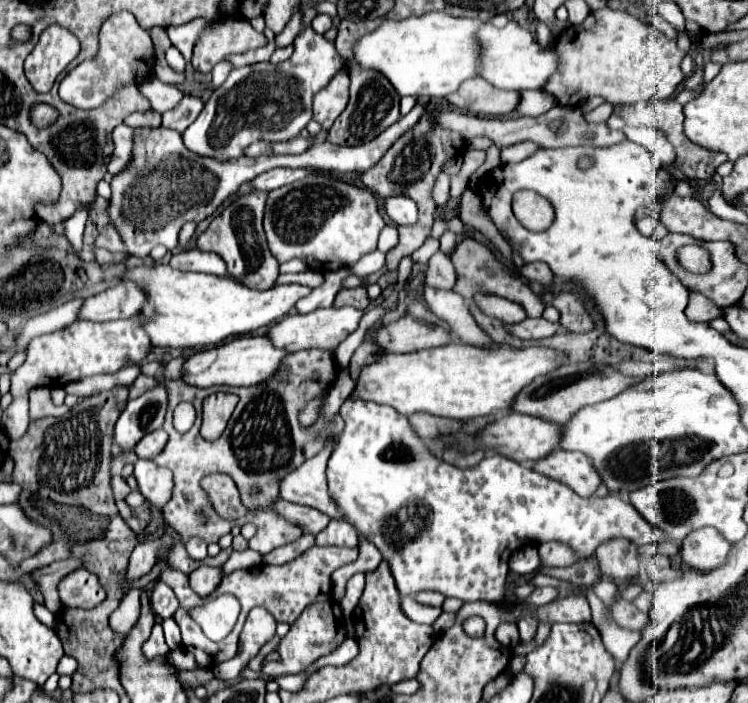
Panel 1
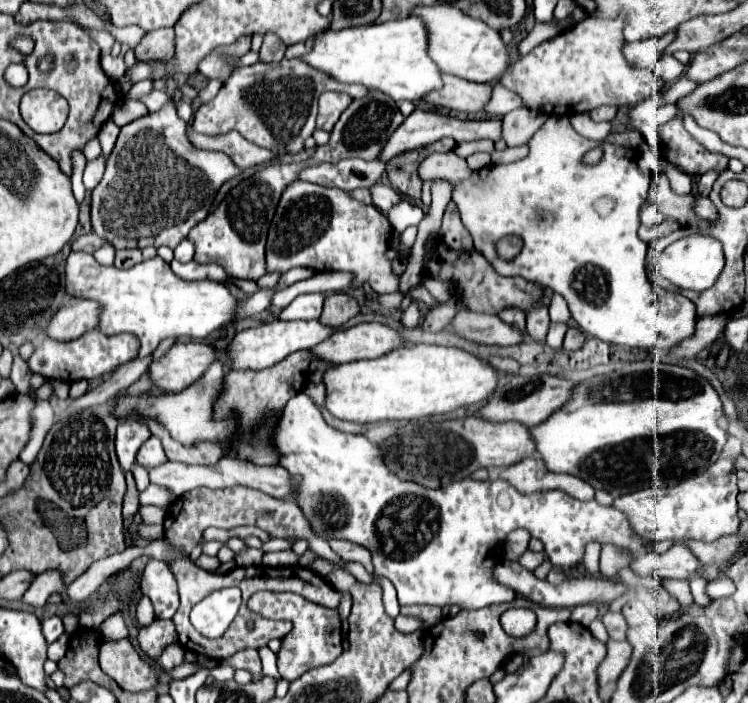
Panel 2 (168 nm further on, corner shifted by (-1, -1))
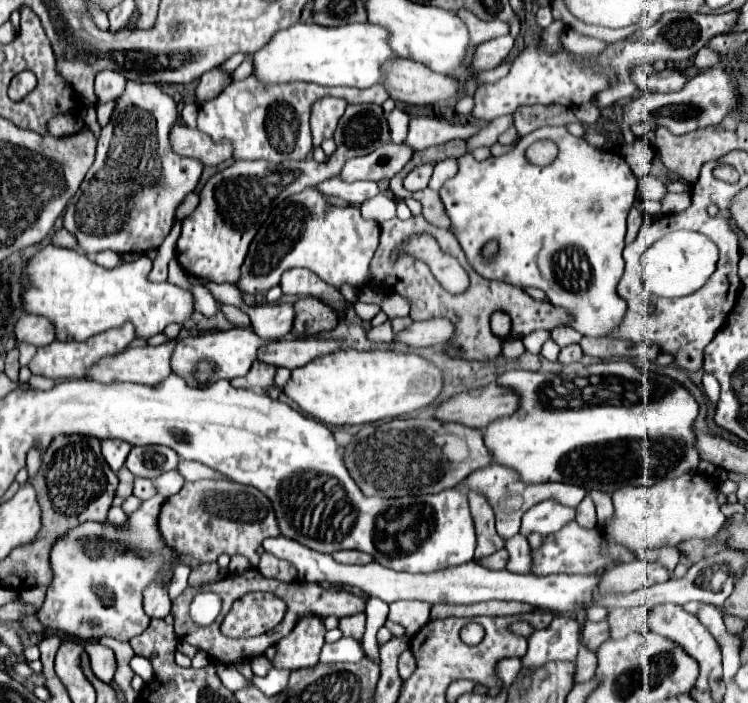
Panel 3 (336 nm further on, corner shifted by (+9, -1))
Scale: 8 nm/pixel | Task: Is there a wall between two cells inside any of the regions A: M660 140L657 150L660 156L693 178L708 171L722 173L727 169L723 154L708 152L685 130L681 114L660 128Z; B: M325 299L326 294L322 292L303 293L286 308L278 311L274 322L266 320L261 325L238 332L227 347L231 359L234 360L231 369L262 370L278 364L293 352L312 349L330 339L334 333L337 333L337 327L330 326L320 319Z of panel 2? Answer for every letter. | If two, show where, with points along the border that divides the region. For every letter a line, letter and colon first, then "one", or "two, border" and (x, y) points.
A: one
B: two, border (276, 317), (285, 320), (311, 319), (316, 317), (319, 319)

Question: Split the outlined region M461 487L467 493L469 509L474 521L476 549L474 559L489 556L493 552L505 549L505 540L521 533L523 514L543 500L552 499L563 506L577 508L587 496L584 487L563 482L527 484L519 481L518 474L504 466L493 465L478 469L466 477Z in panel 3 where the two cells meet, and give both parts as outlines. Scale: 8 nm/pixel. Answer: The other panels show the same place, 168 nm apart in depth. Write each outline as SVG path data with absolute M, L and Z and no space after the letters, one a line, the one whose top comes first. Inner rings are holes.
M493 465L478 469L470 476L466 477L461 487L465 493L474 492L482 494L490 504L495 517L496 531L503 540L509 540L515 534L521 533L521 521L523 514L539 504L543 500L552 499L563 506L577 508L578 504L587 496L584 487L563 482L548 482L540 484L527 484L519 481L518 474L504 466Z
M471 491L467 493L467 497L476 533L474 559L505 549L505 541L496 531L494 512L490 504L487 504L486 498Z

